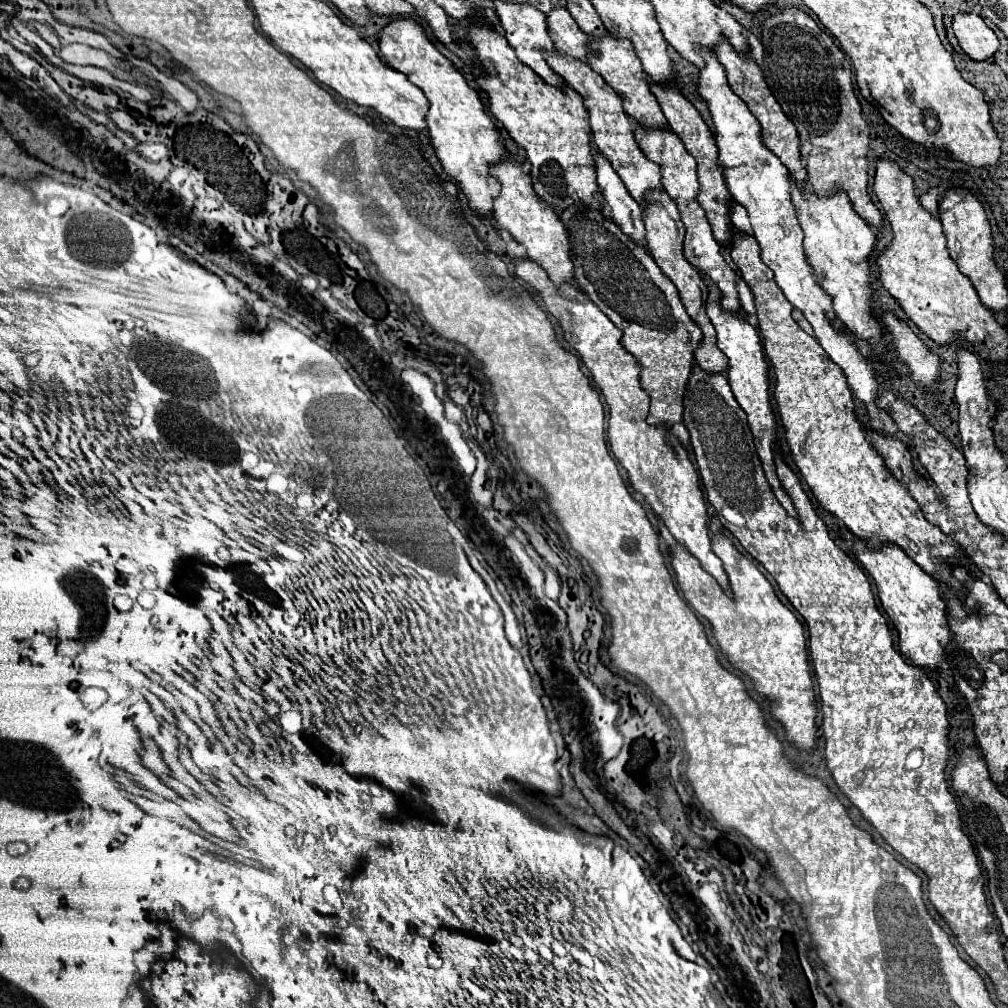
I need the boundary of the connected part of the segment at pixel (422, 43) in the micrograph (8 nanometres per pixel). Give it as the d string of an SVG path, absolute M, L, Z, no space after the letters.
M394 20L384 26L380 52L394 70L406 74L406 78L424 92L430 102L426 116L430 142L444 172L464 192L474 214L492 218L492 202L500 196L500 182L490 176L490 166L502 160L502 144L492 118L484 112L478 92L472 90L452 62L436 50L416 20Z

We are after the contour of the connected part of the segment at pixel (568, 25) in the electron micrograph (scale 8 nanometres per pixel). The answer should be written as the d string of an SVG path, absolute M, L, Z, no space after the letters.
M556 8L548 14L548 30L554 38L554 46L562 56L570 56L576 60L586 62L588 52L588 38L578 28L574 18L566 8Z

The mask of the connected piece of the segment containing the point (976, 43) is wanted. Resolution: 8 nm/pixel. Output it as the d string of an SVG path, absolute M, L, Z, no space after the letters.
M956 14L952 28L960 48L968 54L970 60L976 60L976 62L988 60L996 54L1000 46L996 34L976 14Z

